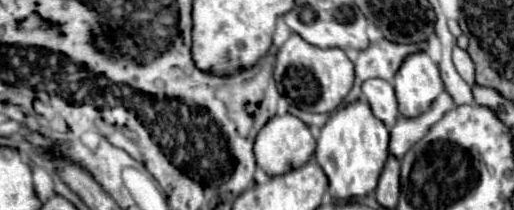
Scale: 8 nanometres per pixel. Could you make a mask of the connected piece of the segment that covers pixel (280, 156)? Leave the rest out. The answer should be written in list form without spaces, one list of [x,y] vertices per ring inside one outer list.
[[[284,114],[284,116],[274,116],[258,134],[256,138],[256,146],[254,146],[254,154],[256,154],[256,162],[258,166],[268,174],[268,176],[280,176],[286,174],[288,170],[300,168],[304,166],[316,148],[316,140],[312,138],[308,126],[292,116],[292,114]]]

